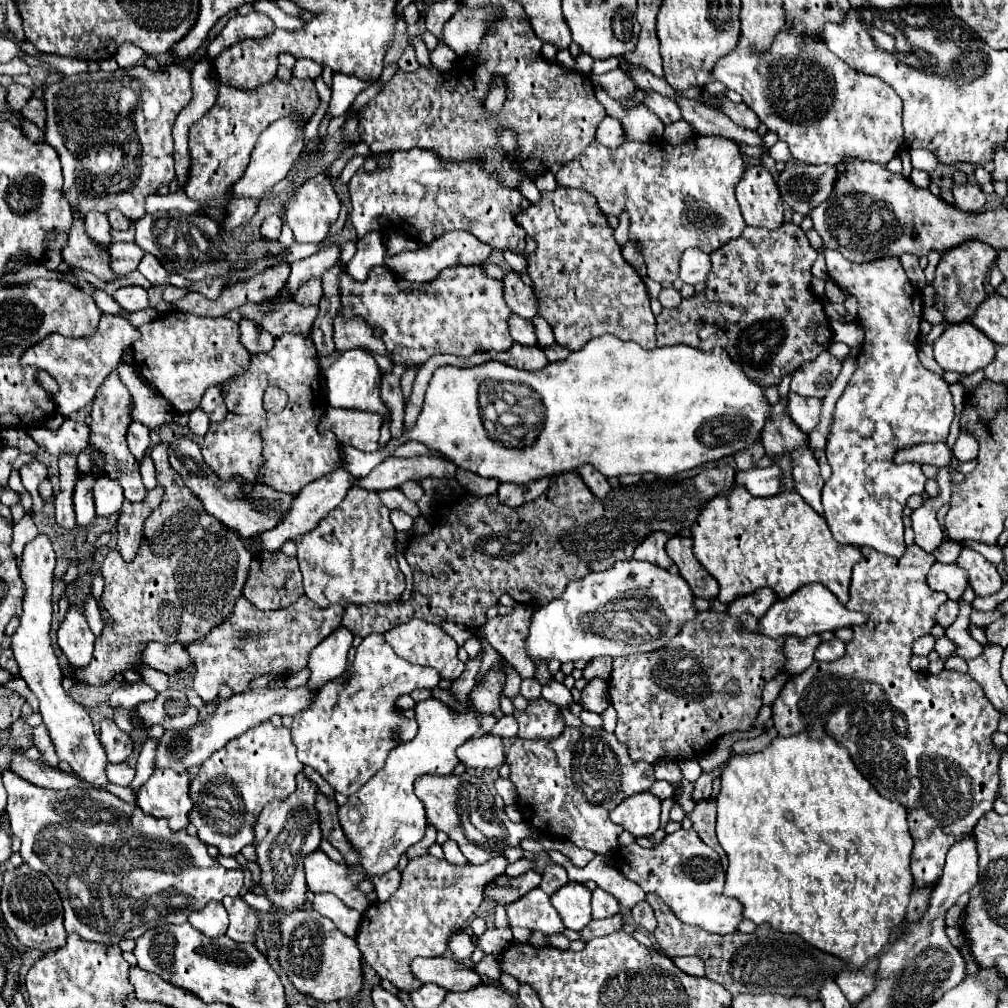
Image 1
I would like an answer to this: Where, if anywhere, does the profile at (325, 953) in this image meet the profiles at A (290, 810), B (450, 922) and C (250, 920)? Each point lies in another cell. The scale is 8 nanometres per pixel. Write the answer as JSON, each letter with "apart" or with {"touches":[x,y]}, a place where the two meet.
{"A":{"touches":[288,915]},"B":{"touches":[358,947]},"C":"apart"}

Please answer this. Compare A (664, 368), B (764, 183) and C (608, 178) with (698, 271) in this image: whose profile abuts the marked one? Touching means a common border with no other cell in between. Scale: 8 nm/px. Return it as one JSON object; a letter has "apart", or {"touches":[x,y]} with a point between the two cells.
{"A":"apart","B":"apart","C":{"touches":[684,251]}}

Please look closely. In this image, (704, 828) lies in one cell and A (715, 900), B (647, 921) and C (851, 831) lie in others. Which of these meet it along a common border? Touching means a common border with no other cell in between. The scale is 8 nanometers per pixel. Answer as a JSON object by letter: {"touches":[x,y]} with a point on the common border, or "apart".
{"A":{"touches":[705,843]},"B":"apart","C":{"touches":[715,827]}}

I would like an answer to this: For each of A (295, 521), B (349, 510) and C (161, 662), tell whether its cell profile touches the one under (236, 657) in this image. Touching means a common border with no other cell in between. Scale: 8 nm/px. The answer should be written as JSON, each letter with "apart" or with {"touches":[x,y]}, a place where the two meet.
{"A":"apart","B":{"touches":[323,606]},"C":{"touches":[189,655]}}

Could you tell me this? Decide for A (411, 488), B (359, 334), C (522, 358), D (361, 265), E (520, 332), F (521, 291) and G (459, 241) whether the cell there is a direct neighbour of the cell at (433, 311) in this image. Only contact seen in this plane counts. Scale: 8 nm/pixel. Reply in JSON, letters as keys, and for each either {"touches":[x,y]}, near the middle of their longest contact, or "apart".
{"A":"apart","B":{"touches":[357,316]},"C":{"touches":[507,350]},"D":{"touches":[367,274]},"E":{"touches":[508,328]},"F":{"touches":[504,298]},"G":{"touches":[428,281]}}

